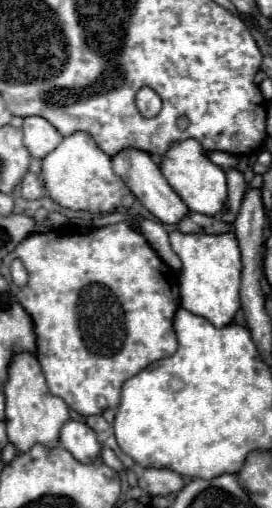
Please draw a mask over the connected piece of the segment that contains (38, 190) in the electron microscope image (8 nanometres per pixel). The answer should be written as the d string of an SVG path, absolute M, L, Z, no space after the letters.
M27 173L21 181L21 195L23 199L31 201L31 199L41 199L45 197L45 189L43 189L43 181L39 175L35 173Z

